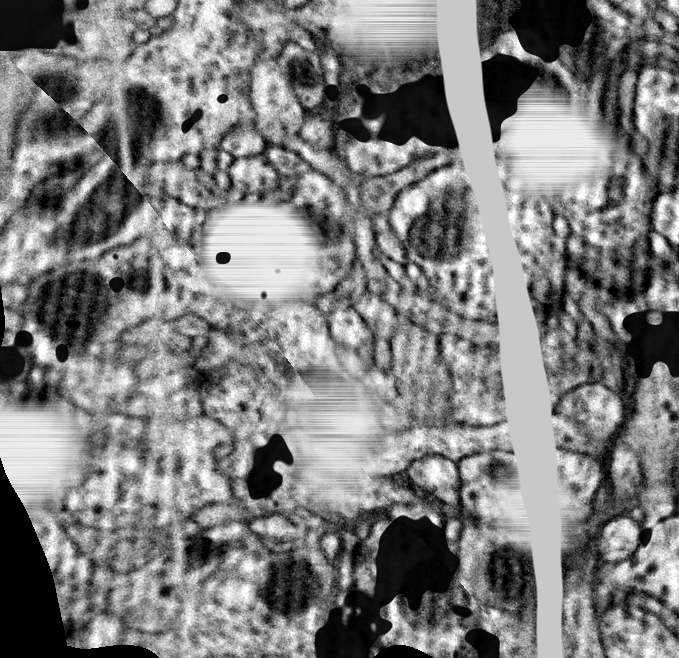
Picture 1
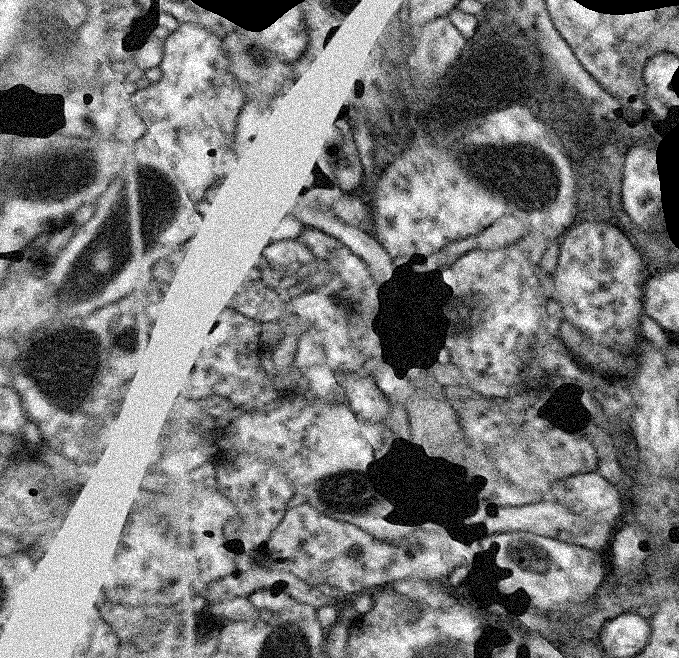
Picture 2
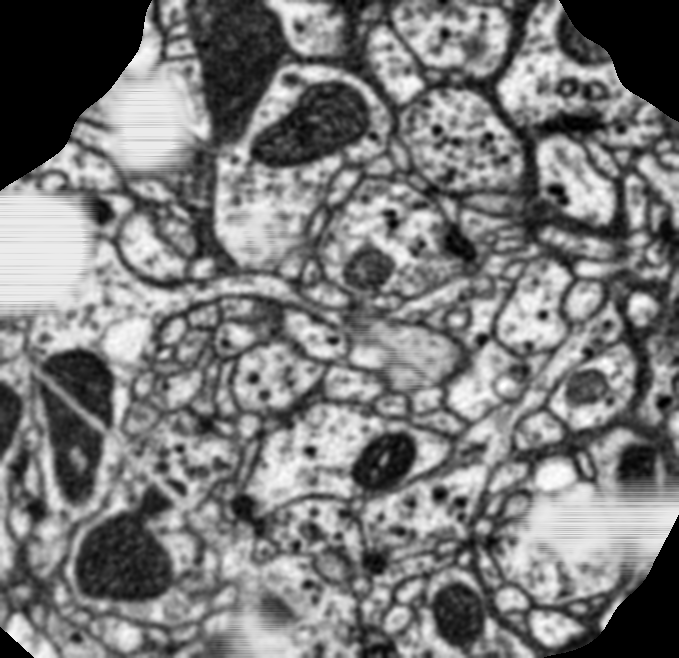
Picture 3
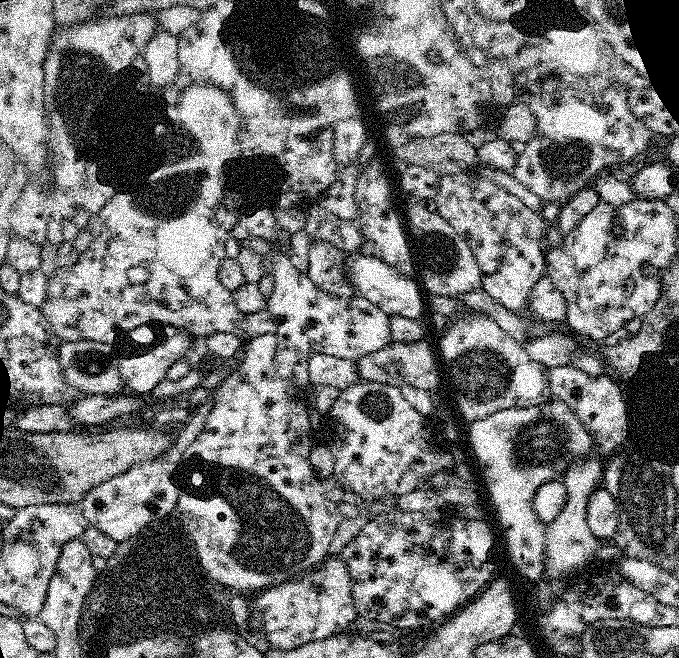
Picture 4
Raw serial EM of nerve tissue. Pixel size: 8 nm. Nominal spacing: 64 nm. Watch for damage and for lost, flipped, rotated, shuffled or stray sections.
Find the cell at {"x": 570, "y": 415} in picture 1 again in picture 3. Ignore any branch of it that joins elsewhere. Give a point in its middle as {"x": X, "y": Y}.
{"x": 585, "y": 298}

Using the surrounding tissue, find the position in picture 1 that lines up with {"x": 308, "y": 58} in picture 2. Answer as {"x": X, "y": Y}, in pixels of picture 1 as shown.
{"x": 314, "y": 2}

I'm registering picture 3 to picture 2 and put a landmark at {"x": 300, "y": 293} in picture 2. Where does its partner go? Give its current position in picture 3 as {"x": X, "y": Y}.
{"x": 232, "y": 362}

